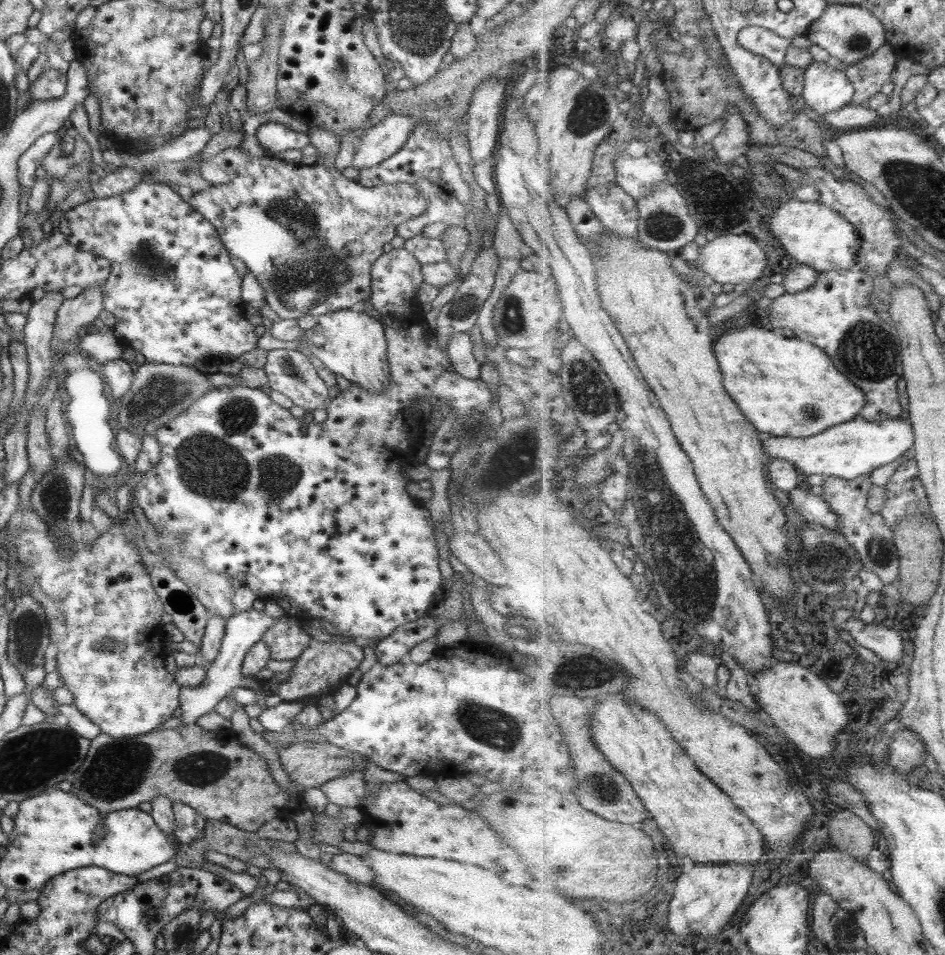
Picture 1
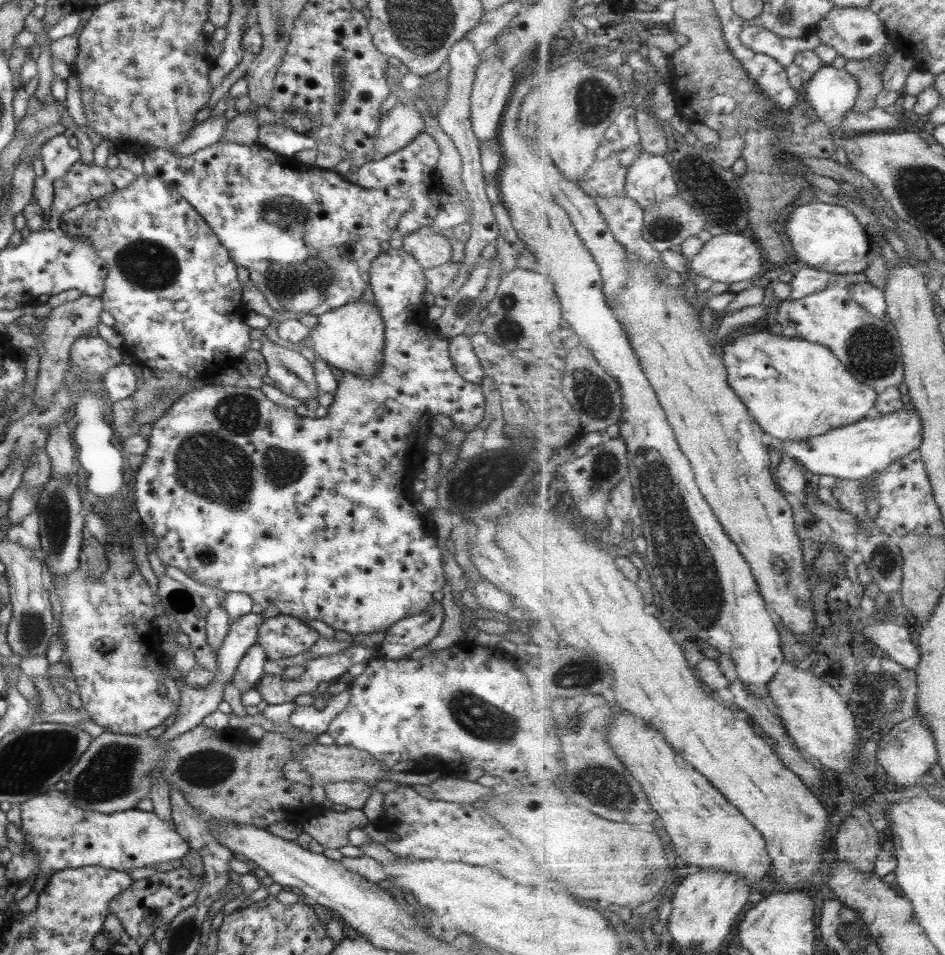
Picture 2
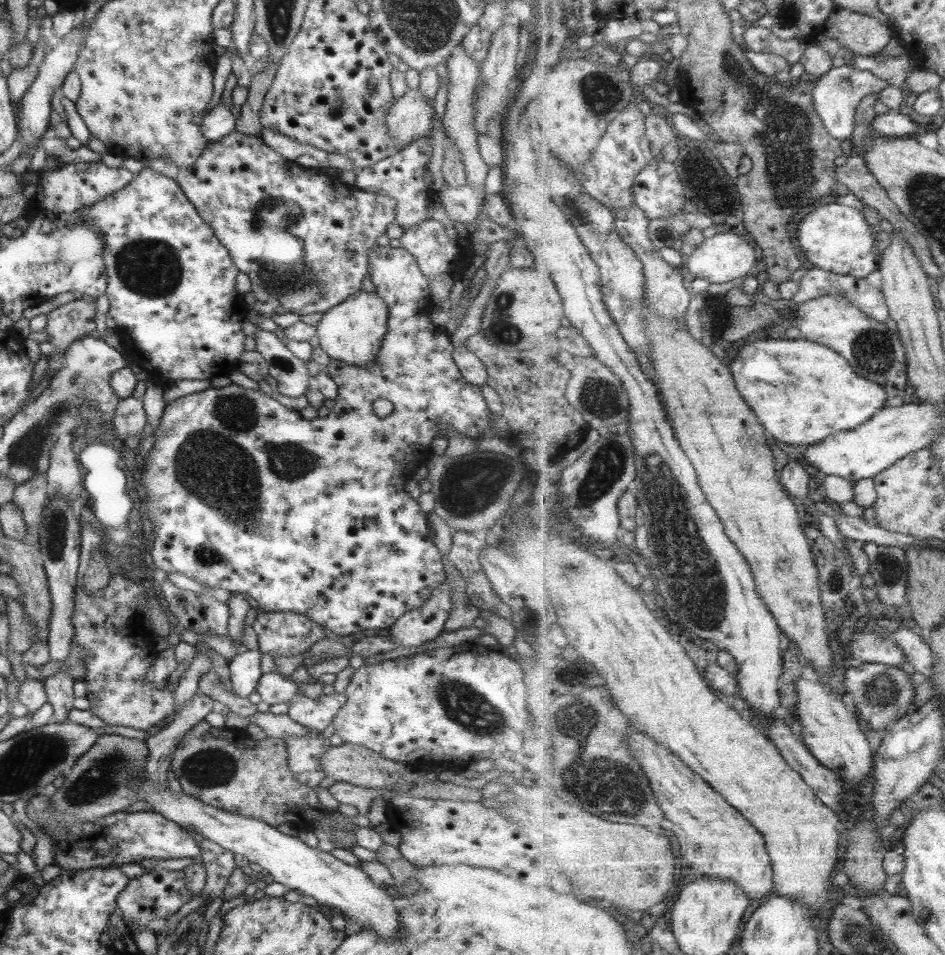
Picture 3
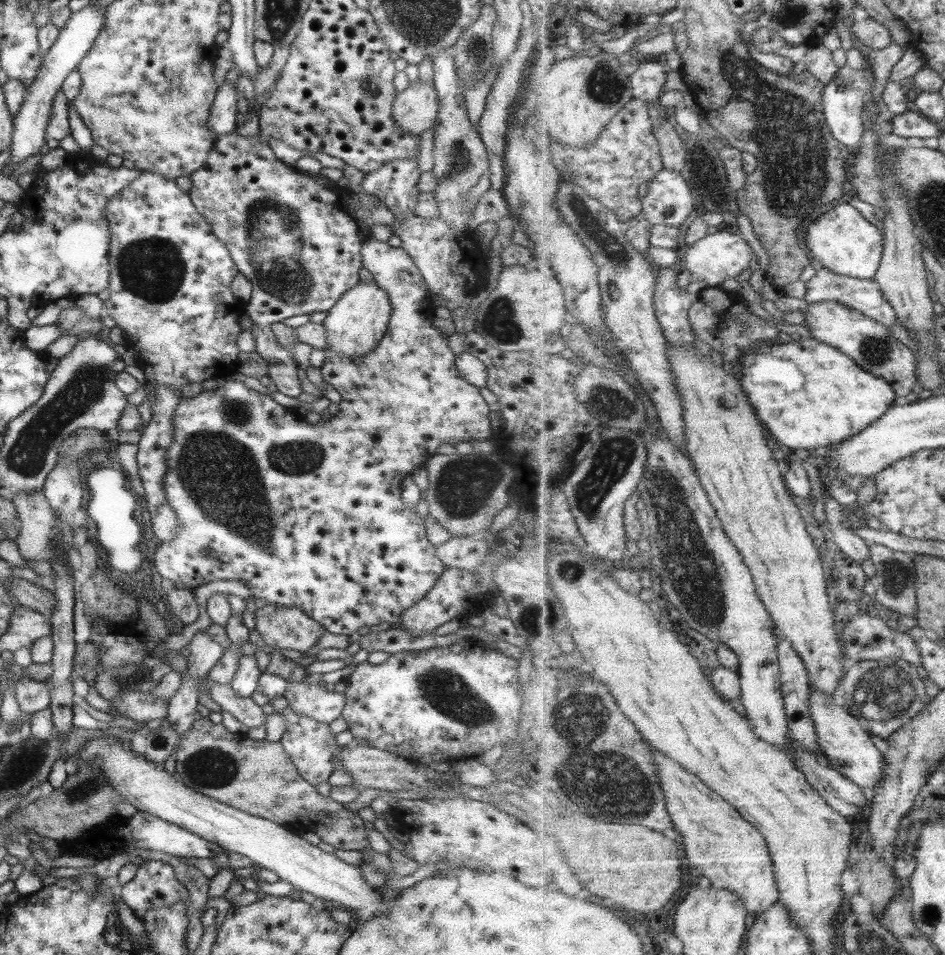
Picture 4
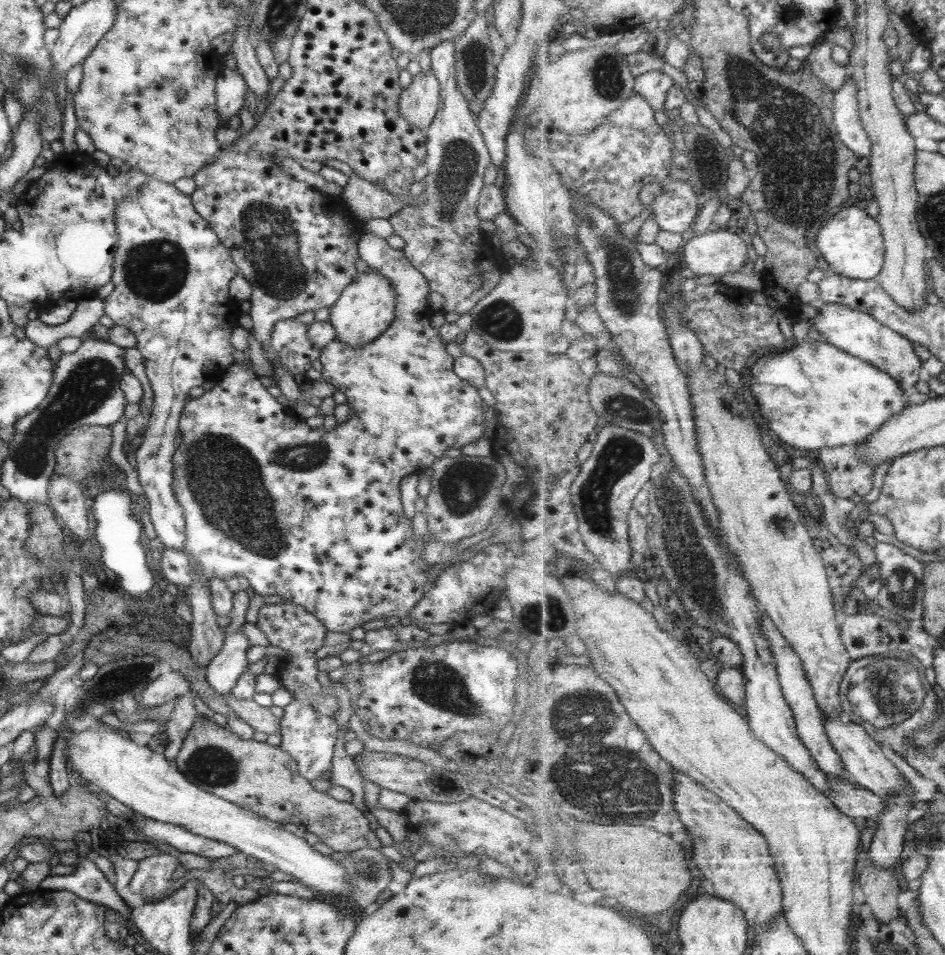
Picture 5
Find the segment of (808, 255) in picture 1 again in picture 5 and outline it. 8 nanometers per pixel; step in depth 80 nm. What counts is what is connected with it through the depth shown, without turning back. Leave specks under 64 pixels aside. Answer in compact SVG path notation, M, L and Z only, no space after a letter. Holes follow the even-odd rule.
M854 203L827 220L814 235L815 243L821 250L822 259L829 271L849 278L873 280L884 267L887 247L881 224L878 218L871 218L865 209L855 206Z

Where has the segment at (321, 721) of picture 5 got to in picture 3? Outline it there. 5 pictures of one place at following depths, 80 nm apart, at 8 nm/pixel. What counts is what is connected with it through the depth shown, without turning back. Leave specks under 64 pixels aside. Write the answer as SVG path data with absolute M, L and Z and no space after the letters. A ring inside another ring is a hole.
M305 729L304 736L287 736L284 739L286 760L293 778L314 789L323 778L322 770L316 765L316 758L331 745L321 733Z

